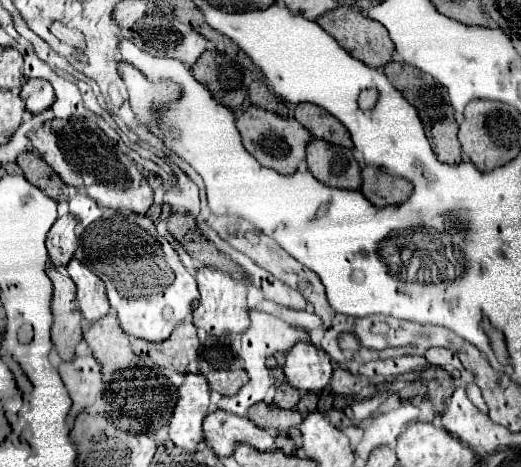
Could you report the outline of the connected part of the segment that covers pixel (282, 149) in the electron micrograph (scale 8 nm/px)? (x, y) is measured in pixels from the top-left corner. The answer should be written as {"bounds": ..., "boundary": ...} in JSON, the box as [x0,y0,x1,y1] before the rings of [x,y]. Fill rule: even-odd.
{"bounds":[236,105,312,175],"boundary":[[[252,105],[236,119],[236,125],[242,135],[246,151],[254,155],[258,163],[264,167],[270,167],[282,175],[292,175],[298,163],[306,159],[306,145],[310,143],[312,135],[296,119],[282,119],[272,111]]]}

